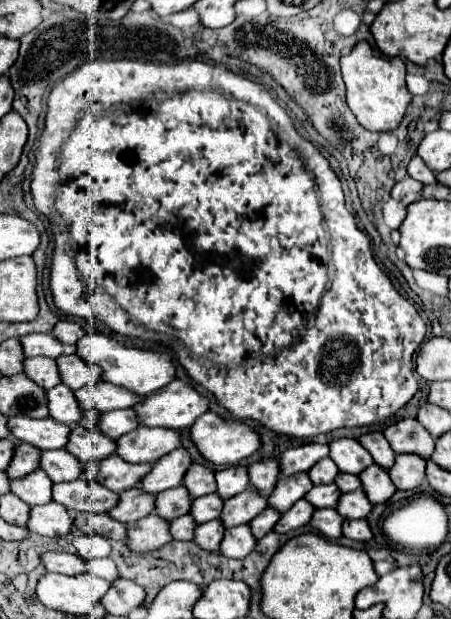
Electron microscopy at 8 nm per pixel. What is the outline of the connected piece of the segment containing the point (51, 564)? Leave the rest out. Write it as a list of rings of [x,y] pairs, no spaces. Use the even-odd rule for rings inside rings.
[[[44,552],[42,554],[42,566],[48,572],[68,574],[68,576],[86,572],[86,562],[80,556],[68,552]]]

